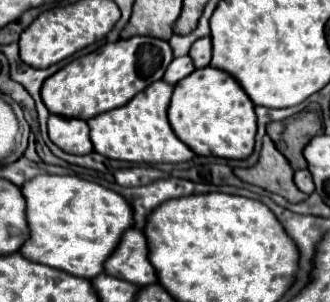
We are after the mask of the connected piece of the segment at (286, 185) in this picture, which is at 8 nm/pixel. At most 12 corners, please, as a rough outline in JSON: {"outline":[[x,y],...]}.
{"outline":[[263,141],[257,165],[235,169],[245,183],[301,203],[289,161]]}

